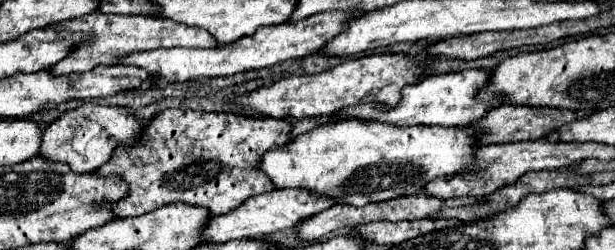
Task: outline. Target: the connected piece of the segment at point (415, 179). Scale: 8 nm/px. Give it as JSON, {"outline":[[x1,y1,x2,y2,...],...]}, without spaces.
{"outline":[[337,121,337,123,325,123,315,127,309,133,303,133,299,137,295,137,293,141,289,141,287,145,275,149,275,151,267,151,263,155,263,159,259,161,259,169,263,169,265,175,269,175,271,183,275,185,275,189,305,189,311,191,315,195,325,195,329,199,333,199,337,205,355,205,355,207,363,207,367,203,377,203,377,201,387,201,387,199,395,199,395,197,403,197,403,195,417,195,423,185,427,181,433,181,437,177,449,177,455,175,459,171,463,171,469,163,473,161,473,145,471,141,467,141,467,133,463,133,463,127,427,127,427,125,413,125,411,129,397,129,395,125,379,125,377,121]]}

